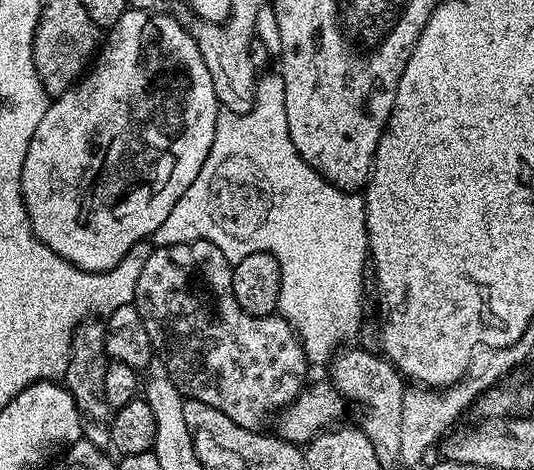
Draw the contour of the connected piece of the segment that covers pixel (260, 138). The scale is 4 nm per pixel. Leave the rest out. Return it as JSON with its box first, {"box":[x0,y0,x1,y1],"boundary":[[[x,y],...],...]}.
{"box":[153,75,369,365],"boundary":[[[260,75],[255,81],[254,99],[251,101],[251,109],[248,112],[220,111],[215,122],[215,133],[213,134],[213,146],[209,146],[209,154],[205,158],[205,166],[201,166],[201,174],[193,178],[189,190],[177,198],[177,206],[169,210],[169,218],[157,226],[153,237],[155,248],[164,248],[174,244],[185,244],[188,240],[208,240],[229,262],[249,258],[249,254],[264,252],[269,254],[277,262],[281,284],[279,286],[278,315],[287,321],[287,325],[295,332],[303,352],[312,365],[326,365],[359,332],[363,324],[363,267],[369,264],[369,249],[367,247],[367,209],[362,195],[351,190],[336,188],[330,184],[319,172],[313,170],[297,154],[297,146],[293,146],[293,138],[289,138],[289,118],[285,118],[285,82],[282,75],[275,76]]]}

